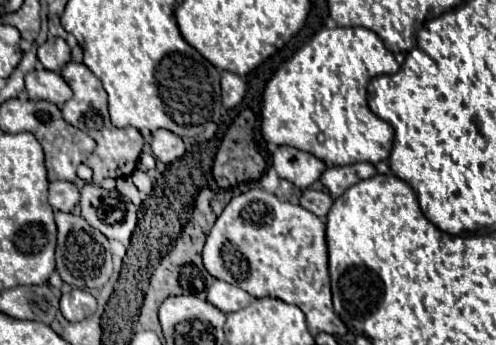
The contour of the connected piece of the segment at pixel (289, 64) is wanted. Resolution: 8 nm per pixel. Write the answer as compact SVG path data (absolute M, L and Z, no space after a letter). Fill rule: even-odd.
M325 28L319 30L305 46L301 46L267 82L261 108L261 136L275 146L293 146L309 152L327 168L357 162L377 164L387 160L393 146L393 128L377 118L367 106L367 84L381 74L395 74L399 62L383 46L381 38L367 28Z

